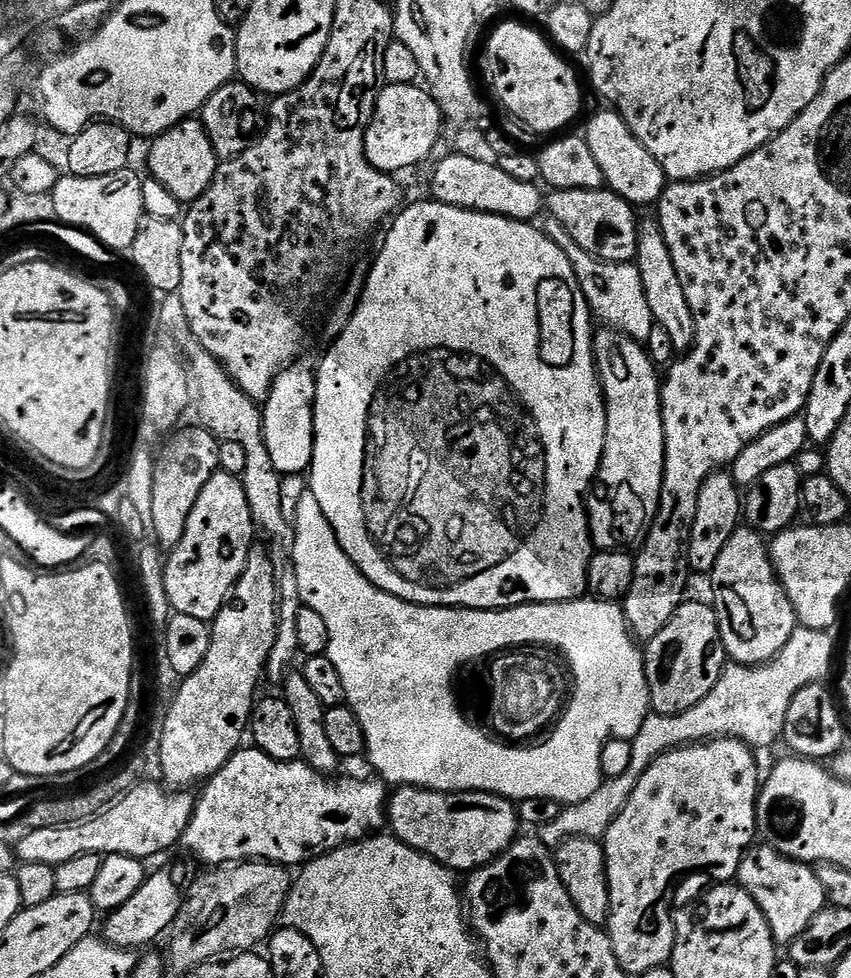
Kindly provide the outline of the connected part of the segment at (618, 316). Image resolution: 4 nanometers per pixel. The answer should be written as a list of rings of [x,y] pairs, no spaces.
[[[551,218],[545,219],[542,230],[557,244],[570,258],[570,266],[574,266],[574,274],[584,291],[584,297],[588,300],[588,307],[592,309],[592,315],[597,321],[603,322],[609,328],[615,328],[617,332],[624,332],[634,340],[646,342],[650,338],[650,330],[653,326],[650,314],[650,302],[646,302],[646,290],[642,286],[642,274],[636,269],[635,263],[611,264],[592,256],[570,234],[566,234],[566,226],[562,222]]]

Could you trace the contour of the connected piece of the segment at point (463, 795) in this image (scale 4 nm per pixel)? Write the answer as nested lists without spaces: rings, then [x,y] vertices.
[[[411,786],[397,787],[391,793],[386,824],[397,840],[434,858],[439,864],[445,864],[457,874],[468,874],[489,864],[518,839],[519,828],[522,828],[517,805],[506,796],[496,796],[493,792],[436,792],[433,788]]]

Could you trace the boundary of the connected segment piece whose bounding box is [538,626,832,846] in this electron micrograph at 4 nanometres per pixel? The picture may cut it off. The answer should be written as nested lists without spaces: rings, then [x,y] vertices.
[[[797,626],[794,634],[790,634],[790,642],[786,642],[780,653],[767,664],[725,663],[718,682],[714,682],[714,690],[710,690],[710,694],[706,694],[698,706],[690,706],[690,710],[682,710],[682,714],[673,716],[649,714],[642,722],[642,730],[638,730],[631,741],[629,768],[618,774],[618,778],[601,780],[598,790],[594,790],[590,798],[561,807],[558,818],[539,825],[538,839],[549,846],[558,846],[563,840],[575,836],[603,841],[618,814],[622,814],[630,794],[634,794],[638,778],[642,778],[648,767],[672,748],[683,748],[686,744],[699,744],[705,740],[719,740],[722,736],[742,740],[756,750],[768,748],[775,740],[779,741],[784,735],[786,710],[790,710],[794,694],[798,694],[798,690],[807,684],[821,683],[825,679],[823,676],[832,668],[830,637],[828,632]]]

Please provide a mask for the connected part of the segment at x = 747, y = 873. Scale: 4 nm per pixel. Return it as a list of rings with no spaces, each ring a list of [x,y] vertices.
[[[753,846],[745,852],[735,879],[741,888],[754,898],[758,910],[770,926],[770,934],[777,945],[787,946],[818,918],[818,914],[828,904],[826,890],[818,878],[816,868],[802,860],[791,860],[771,846]]]

